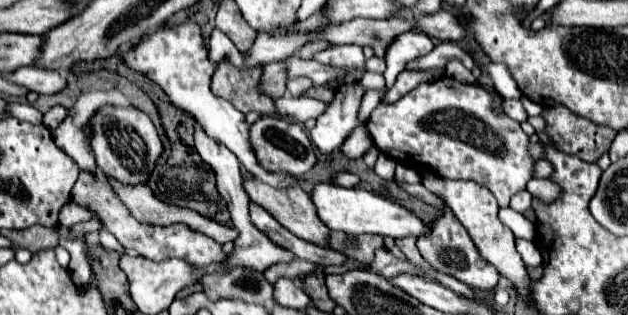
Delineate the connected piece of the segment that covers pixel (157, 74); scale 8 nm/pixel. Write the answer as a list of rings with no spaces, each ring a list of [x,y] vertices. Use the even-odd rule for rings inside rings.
[[[187,21],[177,27],[163,27],[157,33],[145,35],[135,45],[123,45],[119,49],[119,53],[131,69],[145,73],[149,79],[153,79],[157,85],[161,85],[161,89],[169,95],[169,99],[173,103],[177,103],[179,107],[193,113],[193,117],[201,123],[205,133],[211,139],[221,141],[227,149],[231,149],[237,155],[237,159],[241,161],[241,165],[255,179],[265,181],[267,185],[273,185],[275,189],[299,187],[299,181],[295,175],[285,173],[285,171],[267,171],[261,167],[261,163],[257,161],[255,149],[249,141],[249,123],[245,121],[245,115],[241,115],[231,103],[227,103],[221,97],[215,97],[211,93],[209,83],[211,83],[211,75],[215,71],[215,65],[209,61],[207,47],[203,43],[197,23]]]

